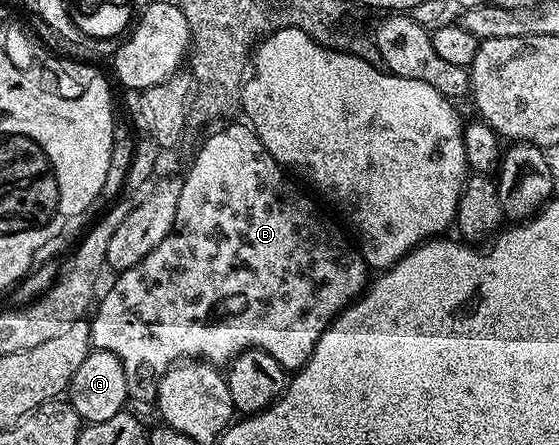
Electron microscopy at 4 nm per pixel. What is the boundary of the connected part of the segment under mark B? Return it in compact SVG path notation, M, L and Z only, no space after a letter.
M227 123L224 129L219 129L199 150L195 153L195 162L191 165L191 170L188 171L187 177L182 178L183 186L181 187L181 199L177 199L177 219L175 220L175 225L171 229L170 235L165 239L161 239L161 243L157 243L157 247L153 247L153 251L149 251L149 255L145 255L145 259L141 259L141 263L137 263L133 267L122 270L118 274L119 277L111 286L107 289L107 294L100 296L97 301L97 308L94 310L93 316L90 318L91 323L91 348L92 350L101 350L105 352L112 352L113 355L120 360L121 367L124 368L125 373L125 383L128 387L127 396L132 402L135 401L148 401L148 403L154 402L155 392L159 386L159 380L165 376L175 365L179 364L181 361L186 361L188 359L198 359L200 361L207 362L208 365L214 365L216 367L226 366L230 361L236 357L239 353L244 353L247 349L260 349L265 351L269 355L273 355L273 359L277 359L277 363L281 363L281 367L288 371L297 371L304 363L308 361L313 355L313 347L317 347L317 339L321 339L323 332L331 325L331 322L347 308L348 305L354 305L356 301L359 300L363 295L364 289L367 288L369 284L369 270L367 264L363 261L363 256L360 255L358 248L349 240L348 234L344 232L342 228L338 229L335 225L330 225L329 222L323 218L323 213L321 210L315 206L315 201L311 197L306 197L293 182L290 181L288 174L285 172L282 165L279 165L273 159L273 155L269 155L269 151L265 151L265 147L261 143L261 139L256 135L255 130L251 128L250 125L246 123L240 123L240 125L231 125L235 123Z

